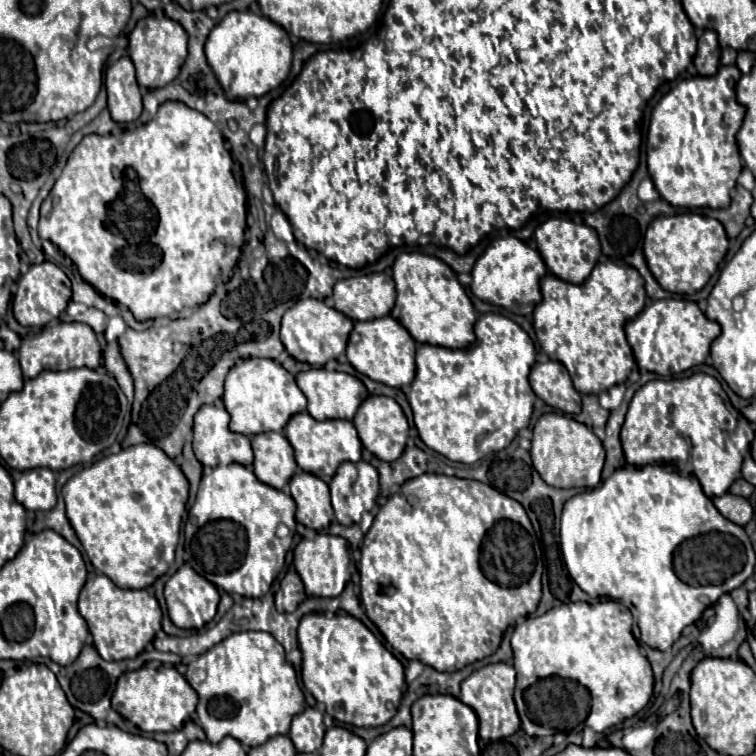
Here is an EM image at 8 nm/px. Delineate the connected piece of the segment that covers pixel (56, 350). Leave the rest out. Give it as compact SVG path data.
M58 323L54 327L44 327L40 333L22 341L18 349L18 361L24 377L36 377L40 371L66 371L74 367L96 369L102 359L102 347L96 333L86 323Z

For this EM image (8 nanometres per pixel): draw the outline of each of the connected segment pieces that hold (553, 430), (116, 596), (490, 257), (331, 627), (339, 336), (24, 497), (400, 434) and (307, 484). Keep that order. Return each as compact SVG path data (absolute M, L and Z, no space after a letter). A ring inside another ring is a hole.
M546 413L534 425L532 437L532 465L542 475L542 479L552 487L596 487L600 483L600 473L604 467L606 451L602 441L584 423L562 413Z
M106 575L88 579L78 597L78 611L86 619L94 637L94 647L104 661L134 659L160 631L162 611L154 595L146 589L120 589Z
M498 237L486 247L482 257L476 261L472 269L470 289L486 303L500 305L512 313L530 315L542 299L540 279L546 275L546 271L546 263L536 249L528 247L516 237Z
M308 613L298 625L302 683L334 719L356 727L378 727L390 721L404 689L402 663L352 615Z
M300 299L300 303L294 303L282 317L282 331L280 339L286 347L286 351L304 363L322 367L330 359L336 359L344 353L346 341L352 333L352 319L348 319L344 313L336 311L334 307L326 307L320 299Z
M36 467L22 471L20 479L14 483L16 501L28 511L48 511L56 505L56 479L46 467Z
M370 395L358 407L352 423L358 429L358 435L360 435L362 445L370 453L374 453L376 457L380 457L382 461L396 461L402 455L402 451L406 447L406 439L408 439L408 429L410 427L408 427L408 421L406 421L406 415L404 415L402 407L392 397Z
M300 471L290 481L290 495L296 501L296 521L322 531L334 519L334 511L330 505L328 485L306 471Z

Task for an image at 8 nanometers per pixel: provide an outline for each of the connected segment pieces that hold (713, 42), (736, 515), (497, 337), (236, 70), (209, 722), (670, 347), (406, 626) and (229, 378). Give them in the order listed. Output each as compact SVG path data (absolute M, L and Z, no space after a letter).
M706 29L698 37L698 53L694 57L694 65L700 75L714 75L720 65L720 45L716 39L716 31Z
M730 491L724 493L722 497L716 497L712 499L716 509L726 517L730 519L732 523L736 525L746 525L750 519L752 519L752 505L748 503L748 499L744 497L738 497L738 495L732 495Z
M486 313L476 321L476 345L468 349L452 351L436 345L420 345L416 351L416 377L408 393L420 439L430 449L458 463L476 463L484 455L504 449L516 437L516 431L530 423L534 391L528 383L528 373L536 361L534 357L534 343L528 333L498 313Z
M230 11L212 29L204 51L228 99L260 97L268 93L288 77L292 65L292 43L284 27L252 11Z
M244 631L234 633L208 649L208 653L198 655L192 663L188 663L186 681L198 693L198 721L204 729L210 743L218 743L224 737L234 737L242 745L256 747L268 741L274 735L288 733L290 721L296 713L304 711L304 693L298 685L298 677L294 667L284 657L284 647L264 631Z
M660 299L650 303L636 319L626 323L626 339L634 351L640 369L662 377L682 373L700 365L710 355L710 343L720 335L720 325L710 321L694 301Z
M424 473L416 479L408 479L396 495L392 495L386 505L380 507L378 515L374 517L374 523L370 531L364 535L364 545L362 545L362 557L358 563L360 571L360 599L364 603L364 609L372 623L380 629L384 639L400 651L406 659L418 659L436 671L458 671L468 663L480 661L488 655L492 655L502 641L502 633L516 621L520 615L534 613L540 597L542 597L542 569L536 563L534 555L534 529L530 525L530 519L524 511L524 507L510 499L508 495L496 491L494 487L480 483L480 481L470 481L470 479L460 479L460 477L448 477L448 475L436 475L436 473Z
M274 359L238 361L226 375L222 401L230 413L230 429L248 437L264 431L282 431L292 415L306 411L306 397L298 389L294 375Z

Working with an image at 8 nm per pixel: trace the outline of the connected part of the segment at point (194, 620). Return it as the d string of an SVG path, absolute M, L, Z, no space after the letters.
M184 563L164 587L168 615L176 627L200 629L214 619L220 601L216 585Z

